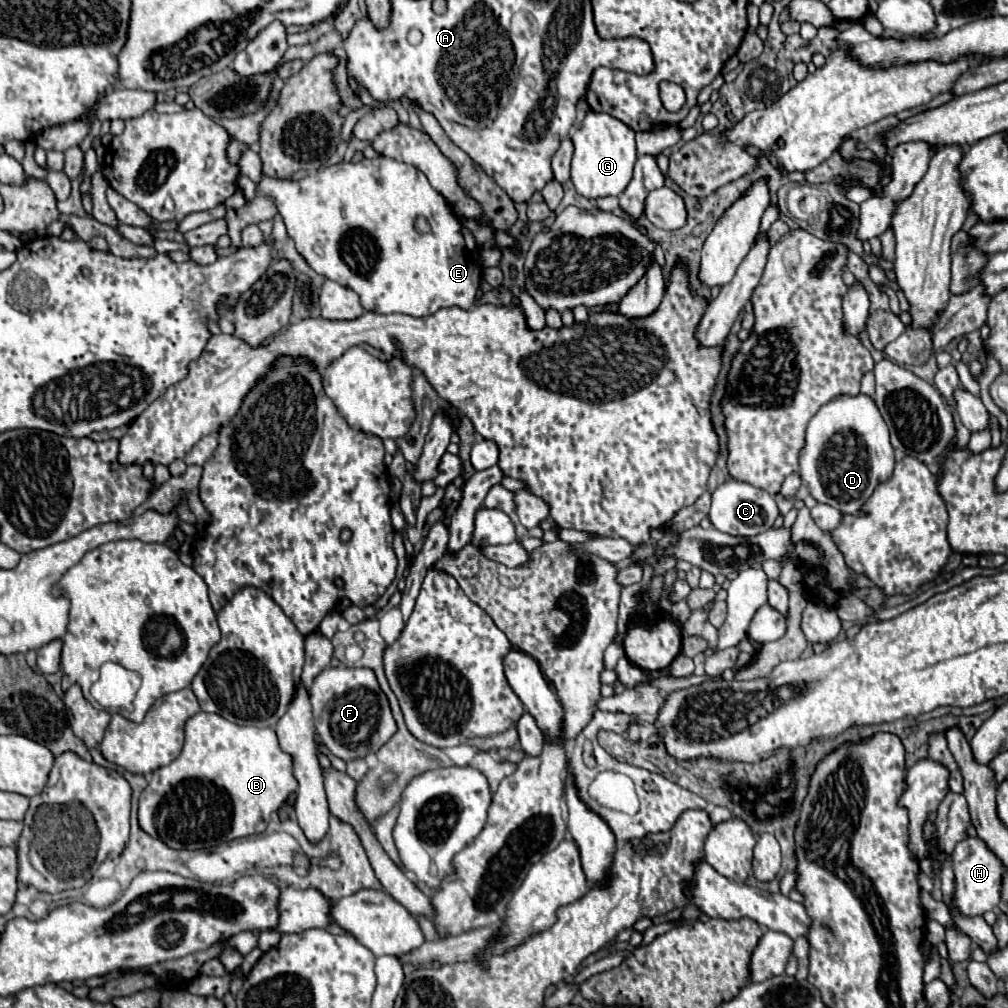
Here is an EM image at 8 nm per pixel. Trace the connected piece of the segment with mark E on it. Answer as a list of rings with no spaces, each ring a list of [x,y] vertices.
[[[377,156],[373,160],[363,158],[361,162],[339,162],[333,166],[327,166],[323,170],[319,170],[317,174],[305,176],[301,180],[279,180],[279,178],[269,178],[265,174],[261,174],[259,184],[255,184],[257,194],[263,196],[271,196],[279,208],[279,214],[283,216],[283,222],[287,226],[287,234],[293,238],[297,252],[305,258],[305,262],[321,276],[339,282],[345,288],[351,288],[359,294],[361,298],[361,306],[365,310],[371,312],[379,312],[379,314],[393,314],[393,312],[401,312],[401,314],[409,314],[409,316],[431,316],[441,308],[449,308],[449,306],[459,306],[463,310],[473,308],[475,302],[475,294],[479,290],[479,276],[481,276],[481,266],[479,266],[479,250],[475,244],[473,234],[459,222],[459,218],[449,210],[447,202],[443,200],[443,196],[439,196],[439,192],[435,192],[427,180],[427,176],[415,168],[409,166],[405,162],[397,162],[385,156]]]

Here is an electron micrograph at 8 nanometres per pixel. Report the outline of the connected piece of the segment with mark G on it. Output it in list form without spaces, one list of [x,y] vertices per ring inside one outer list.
[[[589,110],[581,122],[581,128],[571,136],[571,140],[575,146],[571,160],[571,182],[575,190],[591,200],[603,196],[619,196],[627,188],[633,164],[637,160],[635,132],[627,128],[621,120],[615,120],[613,116]]]

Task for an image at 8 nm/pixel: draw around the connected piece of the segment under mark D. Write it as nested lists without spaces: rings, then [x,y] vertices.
[[[841,394],[823,404],[807,426],[807,444],[799,462],[801,478],[817,502],[829,504],[839,512],[859,512],[863,500],[871,496],[879,480],[891,476],[895,464],[889,428],[875,400],[867,394]]]

